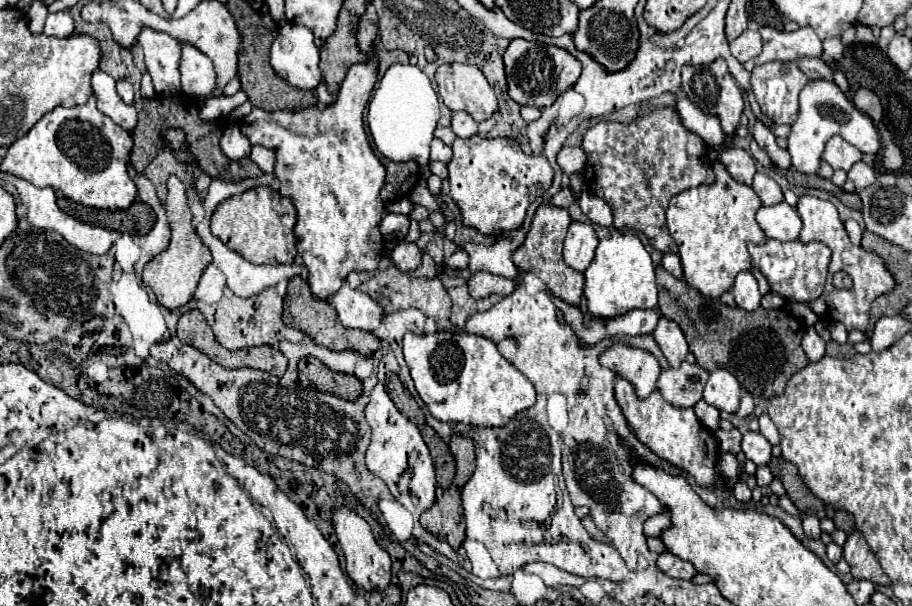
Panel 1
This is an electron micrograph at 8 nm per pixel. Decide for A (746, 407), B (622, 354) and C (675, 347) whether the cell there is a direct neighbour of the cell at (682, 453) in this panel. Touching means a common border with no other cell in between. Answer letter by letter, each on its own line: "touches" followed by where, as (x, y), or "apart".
A: apart
B: touches (635, 388)
C: apart

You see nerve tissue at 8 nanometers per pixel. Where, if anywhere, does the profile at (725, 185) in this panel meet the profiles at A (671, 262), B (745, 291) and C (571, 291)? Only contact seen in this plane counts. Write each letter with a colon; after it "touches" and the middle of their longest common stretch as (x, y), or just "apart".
A: touches (680, 264)
B: touches (735, 277)
C: apart

